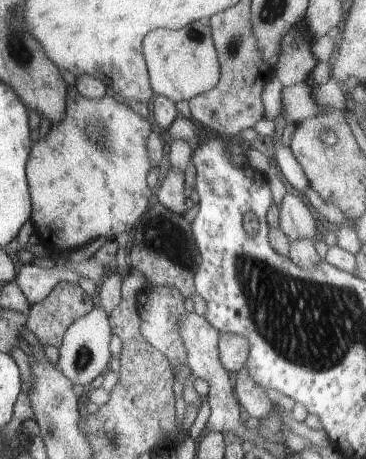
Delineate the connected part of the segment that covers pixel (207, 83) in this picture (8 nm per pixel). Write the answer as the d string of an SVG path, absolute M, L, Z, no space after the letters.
M205 19L198 20L177 30L156 28L149 31L141 41L142 53L149 75L149 84L154 95L171 99L174 103L182 99L188 101L196 94L204 94L212 89L219 80L219 61L211 38L211 29Z

